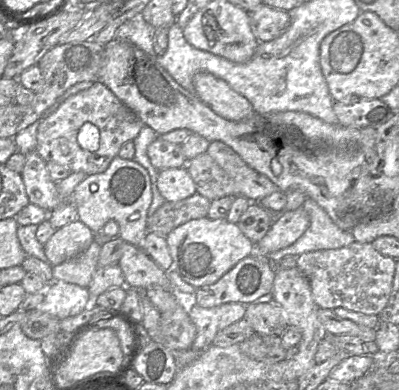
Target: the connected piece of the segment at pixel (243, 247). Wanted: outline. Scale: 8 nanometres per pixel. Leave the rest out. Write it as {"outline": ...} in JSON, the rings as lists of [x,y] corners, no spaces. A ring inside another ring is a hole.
{"outline":[[[208,217],[190,220],[166,236],[166,242],[173,260],[173,267],[180,277],[195,288],[215,283],[239,261],[254,254],[254,244],[240,230],[238,225],[227,219],[211,220]]]}

